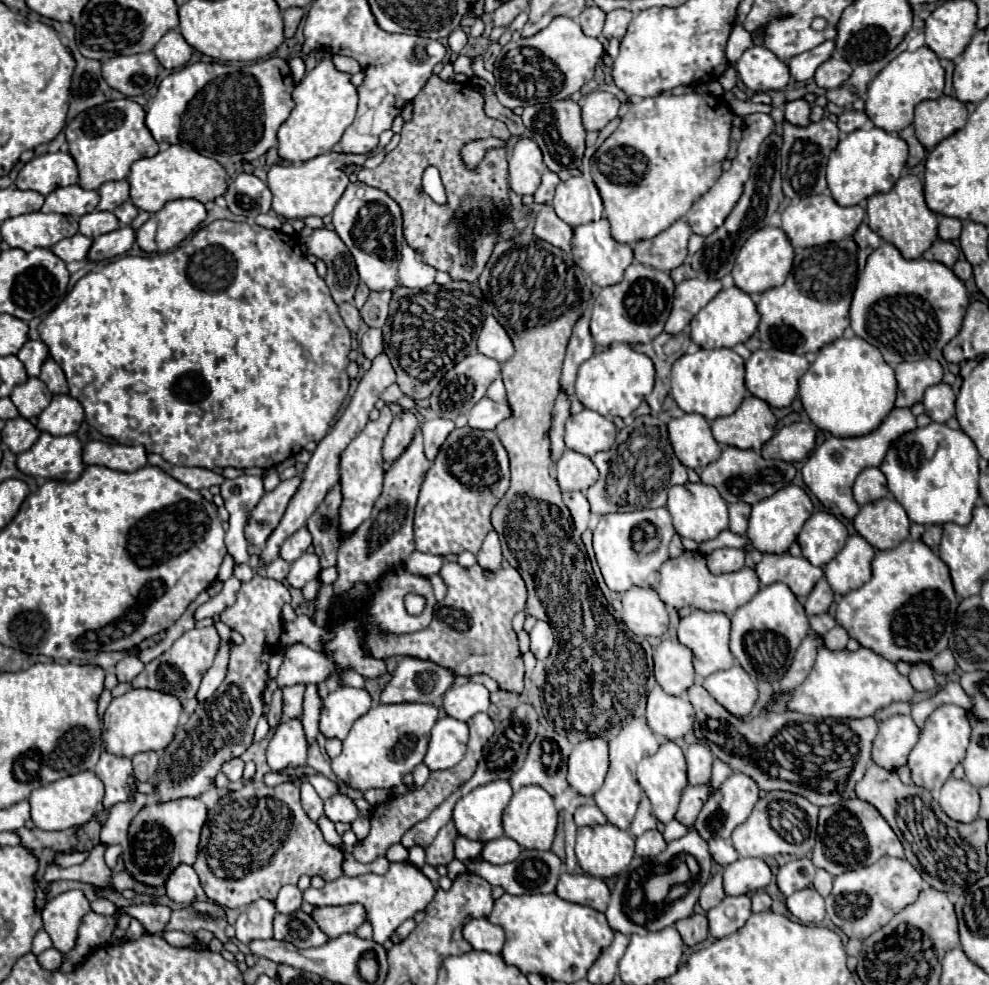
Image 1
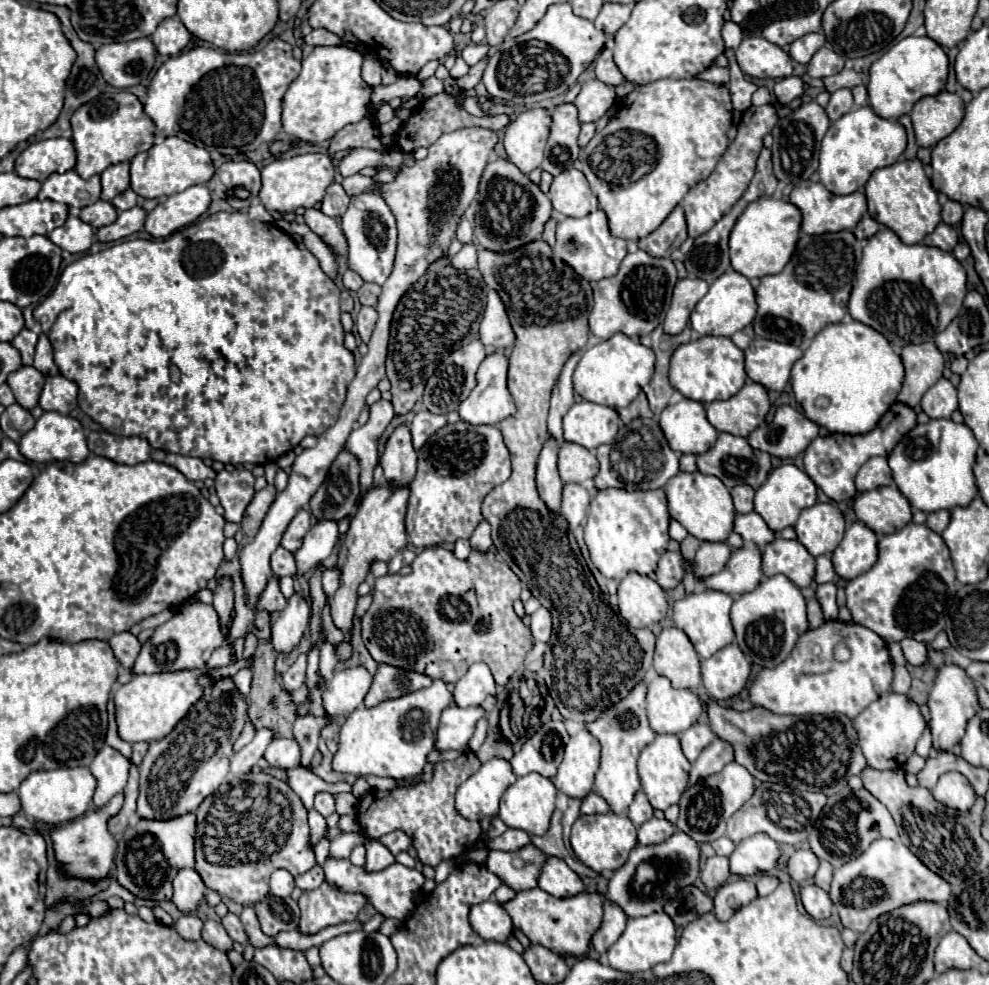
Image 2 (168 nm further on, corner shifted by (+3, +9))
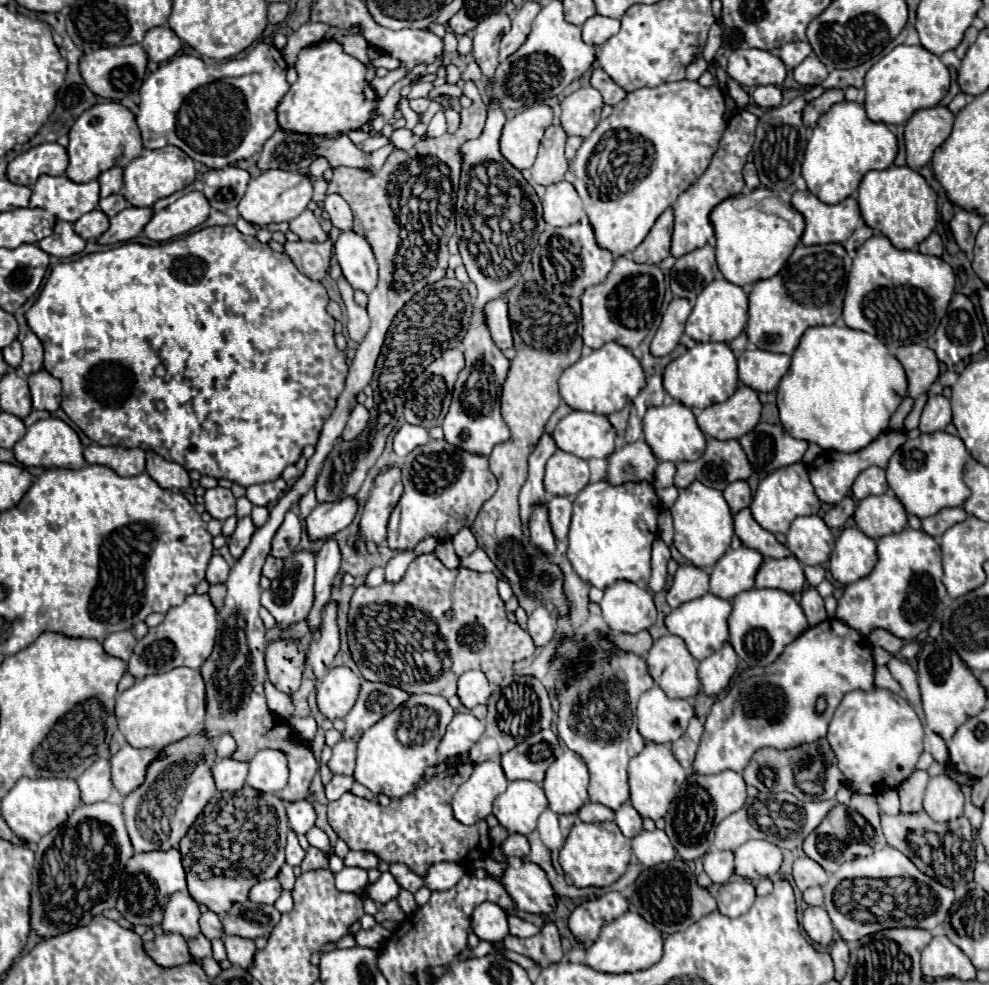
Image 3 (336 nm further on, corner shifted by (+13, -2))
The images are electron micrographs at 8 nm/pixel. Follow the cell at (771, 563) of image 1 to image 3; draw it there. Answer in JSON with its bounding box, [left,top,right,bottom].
[756,556,806,592]

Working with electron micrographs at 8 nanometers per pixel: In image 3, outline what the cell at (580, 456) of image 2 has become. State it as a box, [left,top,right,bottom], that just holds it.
[544,450,588,496]

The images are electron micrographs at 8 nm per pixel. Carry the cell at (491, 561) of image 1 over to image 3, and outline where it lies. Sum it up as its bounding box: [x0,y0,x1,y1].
[450,528,478,558]

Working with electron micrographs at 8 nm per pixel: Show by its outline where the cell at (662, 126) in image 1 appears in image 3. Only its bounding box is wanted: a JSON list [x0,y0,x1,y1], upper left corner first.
[570,80,726,256]

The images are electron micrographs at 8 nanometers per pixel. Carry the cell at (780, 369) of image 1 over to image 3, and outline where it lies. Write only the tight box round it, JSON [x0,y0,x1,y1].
[738,350,790,392]

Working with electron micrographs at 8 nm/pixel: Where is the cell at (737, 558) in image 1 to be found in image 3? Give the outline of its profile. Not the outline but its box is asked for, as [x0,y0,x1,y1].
[668,566,708,610]

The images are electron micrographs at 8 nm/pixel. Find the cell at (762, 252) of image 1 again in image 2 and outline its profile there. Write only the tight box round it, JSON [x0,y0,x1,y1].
[730,197,800,279]

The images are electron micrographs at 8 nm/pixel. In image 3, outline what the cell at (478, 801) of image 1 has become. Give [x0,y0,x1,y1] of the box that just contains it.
[452,760,508,824]

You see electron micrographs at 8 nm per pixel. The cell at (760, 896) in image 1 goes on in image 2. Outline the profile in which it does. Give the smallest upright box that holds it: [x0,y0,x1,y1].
[756,875,778,897]

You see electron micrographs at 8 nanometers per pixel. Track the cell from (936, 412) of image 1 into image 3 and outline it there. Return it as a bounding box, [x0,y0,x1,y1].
[920,396,950,432]

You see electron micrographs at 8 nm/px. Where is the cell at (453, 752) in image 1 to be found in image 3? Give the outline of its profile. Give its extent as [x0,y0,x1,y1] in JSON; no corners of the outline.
[438,712,484,758]

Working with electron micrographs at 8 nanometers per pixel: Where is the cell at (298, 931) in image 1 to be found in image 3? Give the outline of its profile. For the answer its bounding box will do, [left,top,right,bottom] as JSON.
[222,900,280,938]

